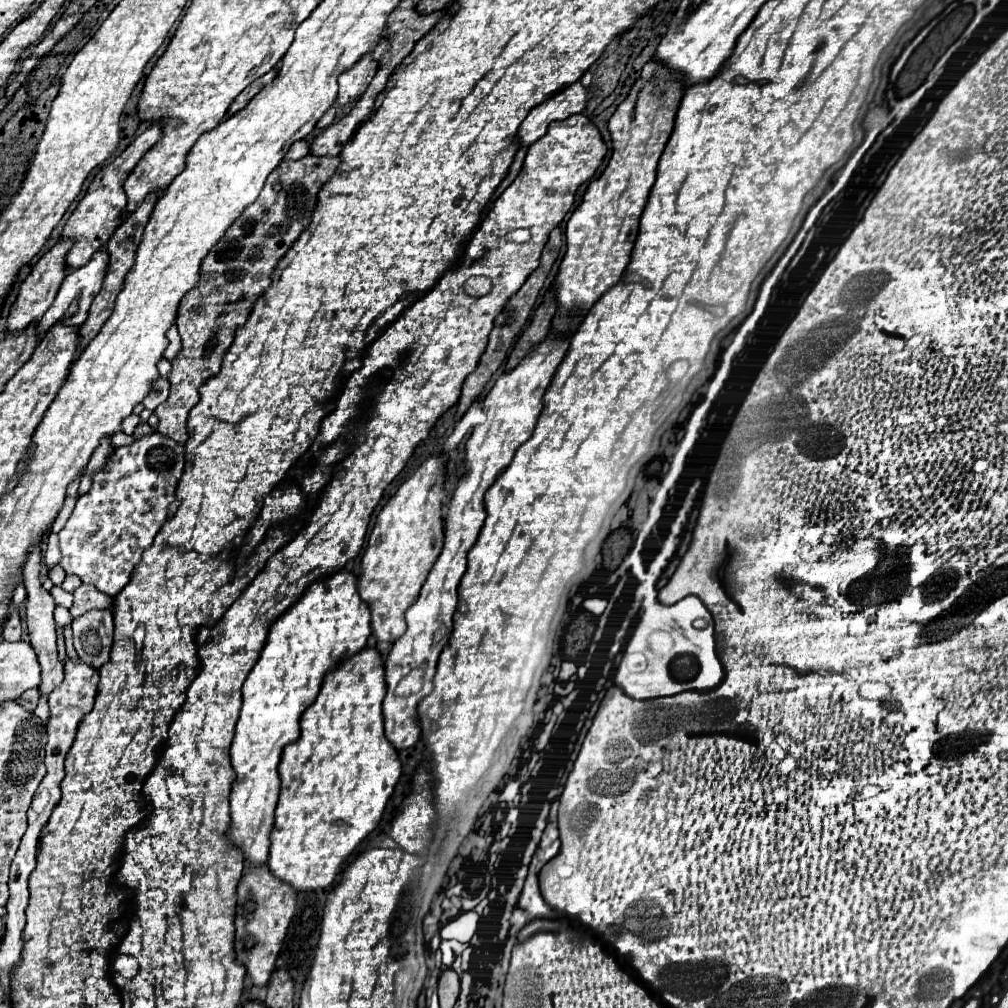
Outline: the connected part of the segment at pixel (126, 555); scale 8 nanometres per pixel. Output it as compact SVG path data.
M159 431L137 439L133 445L117 447L105 467L91 475L91 489L79 497L59 533L59 565L65 573L73 573L83 583L95 585L101 593L115 597L129 583L131 571L141 561L141 553L151 547L157 531L165 523L183 467L183 445L159 435Z

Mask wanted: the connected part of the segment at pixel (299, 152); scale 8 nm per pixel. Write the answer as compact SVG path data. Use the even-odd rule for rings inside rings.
M297 141L297 143L291 145L291 149L289 149L289 153L285 155L285 159L301 159L301 157L305 157L307 153L309 153L309 145L307 145L305 141Z

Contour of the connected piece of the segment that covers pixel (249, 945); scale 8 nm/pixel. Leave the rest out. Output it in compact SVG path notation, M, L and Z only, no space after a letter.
M257 865L257 869L245 869L243 877L237 885L237 917L235 917L235 951L237 961L247 967L255 985L267 985L271 973L275 971L275 961L281 949L281 943L287 935L291 917L295 913L297 893L285 885L285 881L277 881L273 873L269 873L267 865Z

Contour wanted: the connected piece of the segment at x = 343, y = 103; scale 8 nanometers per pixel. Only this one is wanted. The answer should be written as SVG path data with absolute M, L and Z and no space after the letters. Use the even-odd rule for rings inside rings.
M369 51L367 55L363 55L359 59L359 63L355 63L351 69L343 71L339 77L339 97L337 97L337 105L339 107L347 107L351 105L371 83L371 79L377 73L377 61L373 59L373 51Z

